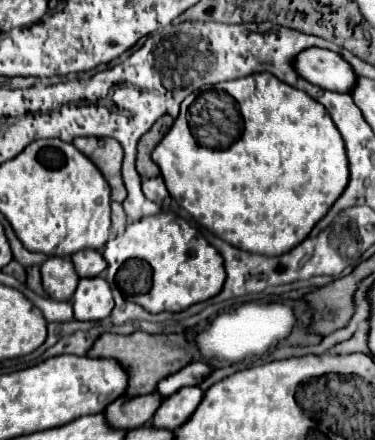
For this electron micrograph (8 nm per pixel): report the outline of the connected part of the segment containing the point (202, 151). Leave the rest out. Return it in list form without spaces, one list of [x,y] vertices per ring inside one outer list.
[[[268,72],[188,94],[180,104],[180,116],[154,148],[152,158],[180,208],[220,240],[252,254],[276,256],[300,244],[348,184],[344,142],[326,108]]]

